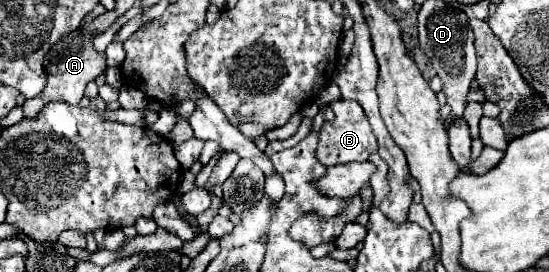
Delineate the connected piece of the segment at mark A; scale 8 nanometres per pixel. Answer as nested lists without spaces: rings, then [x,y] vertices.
[[[81,29],[65,35],[57,45],[51,47],[51,51],[47,55],[47,61],[45,61],[45,67],[47,67],[47,73],[49,73],[47,85],[45,85],[45,89],[43,89],[43,93],[39,97],[35,97],[33,101],[25,101],[23,103],[23,115],[25,115],[25,119],[37,119],[37,115],[41,113],[41,109],[47,103],[51,103],[51,101],[65,101],[65,103],[71,103],[71,105],[79,105],[87,83],[95,81],[107,69],[105,55],[99,55],[95,51],[93,37],[83,35]]]

